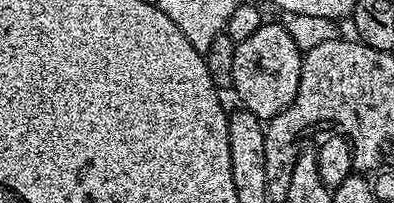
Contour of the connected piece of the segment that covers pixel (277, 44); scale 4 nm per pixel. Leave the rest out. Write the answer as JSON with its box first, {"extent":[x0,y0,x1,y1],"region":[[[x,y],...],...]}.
{"extent":[230,20,302,120],"region":[[[268,20],[258,32],[254,32],[254,36],[235,43],[235,48],[230,85],[240,97],[239,105],[256,118],[271,120],[292,103],[298,92],[302,76],[302,46],[292,39],[286,27]]]}

